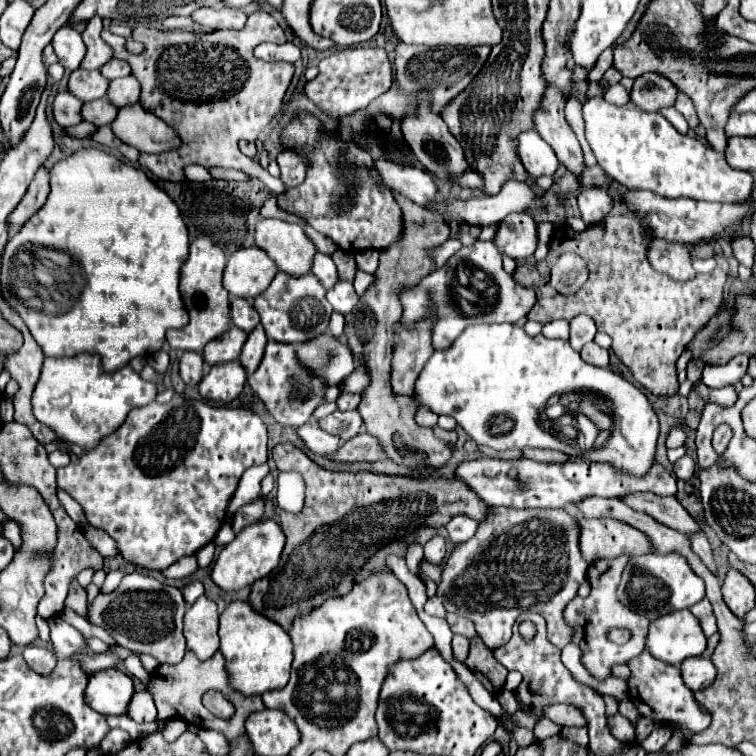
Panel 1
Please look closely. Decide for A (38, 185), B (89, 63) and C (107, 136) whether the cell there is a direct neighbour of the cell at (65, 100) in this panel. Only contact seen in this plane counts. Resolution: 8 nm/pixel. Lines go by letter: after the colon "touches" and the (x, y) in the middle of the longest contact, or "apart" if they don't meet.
A: apart
B: apart
C: apart

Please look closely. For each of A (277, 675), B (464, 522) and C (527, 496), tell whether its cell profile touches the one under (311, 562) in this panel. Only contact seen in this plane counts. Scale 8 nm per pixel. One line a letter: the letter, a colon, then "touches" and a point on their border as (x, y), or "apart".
A: touches (266, 616)
B: touches (465, 515)
C: touches (473, 491)

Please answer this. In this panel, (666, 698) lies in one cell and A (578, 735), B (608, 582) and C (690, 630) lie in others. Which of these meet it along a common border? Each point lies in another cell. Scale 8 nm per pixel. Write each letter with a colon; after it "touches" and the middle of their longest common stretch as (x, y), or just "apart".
A: apart
B: touches (635, 656)
C: touches (660, 659)

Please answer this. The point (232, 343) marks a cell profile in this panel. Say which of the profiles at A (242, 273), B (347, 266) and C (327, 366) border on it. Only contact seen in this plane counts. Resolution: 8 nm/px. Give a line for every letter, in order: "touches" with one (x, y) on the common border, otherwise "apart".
A: apart
B: apart
C: apart

